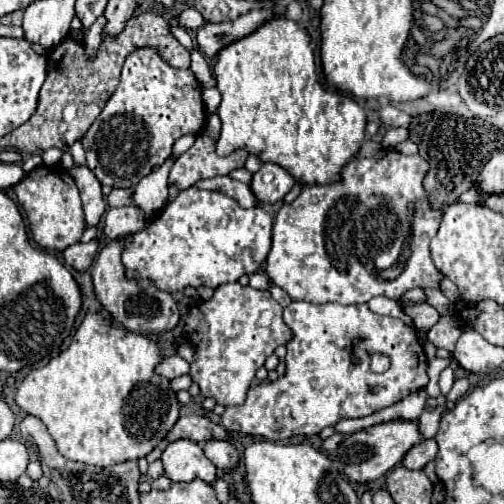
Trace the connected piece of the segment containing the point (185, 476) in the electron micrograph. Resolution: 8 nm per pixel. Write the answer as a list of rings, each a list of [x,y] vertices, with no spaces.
[[[179,439],[167,443],[161,453],[165,475],[171,481],[193,481],[203,479],[207,483],[215,483],[217,467],[205,457],[203,447],[189,439]]]

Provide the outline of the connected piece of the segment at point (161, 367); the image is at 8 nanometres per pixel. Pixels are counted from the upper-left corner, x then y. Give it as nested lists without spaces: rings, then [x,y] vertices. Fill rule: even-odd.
[[[171,355],[171,357],[161,359],[161,363],[155,367],[155,373],[163,375],[167,379],[173,379],[173,377],[185,375],[187,369],[189,369],[189,363],[181,355]]]

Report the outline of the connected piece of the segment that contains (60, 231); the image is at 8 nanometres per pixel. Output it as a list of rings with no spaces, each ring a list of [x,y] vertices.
[[[41,165],[41,167],[33,169],[31,173],[27,173],[25,179],[15,185],[15,193],[17,193],[21,207],[27,213],[33,239],[43,249],[63,251],[63,249],[67,249],[67,245],[73,245],[81,239],[81,235],[85,231],[83,207],[81,207],[79,189],[73,181],[73,177],[67,173],[67,169],[63,169],[61,165],[53,165],[53,167]]]

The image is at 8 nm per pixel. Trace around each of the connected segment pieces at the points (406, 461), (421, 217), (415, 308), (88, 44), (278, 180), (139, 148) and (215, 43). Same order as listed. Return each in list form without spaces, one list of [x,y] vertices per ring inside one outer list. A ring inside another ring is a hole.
[[[425,439],[425,441],[413,445],[405,453],[401,465],[407,467],[407,469],[423,469],[427,461],[435,459],[435,455],[437,455],[437,443],[435,443],[435,439]]]
[[[385,151],[377,161],[375,155],[373,157],[365,157],[365,159],[353,159],[341,173],[341,181],[339,183],[331,183],[331,185],[313,185],[313,187],[303,187],[303,191],[299,193],[299,197],[291,203],[291,205],[283,205],[277,213],[275,225],[273,225],[273,245],[271,251],[267,255],[267,275],[269,279],[279,285],[293,301],[309,301],[309,303],[341,303],[341,305],[351,305],[351,303],[367,303],[371,297],[375,295],[385,295],[391,299],[399,299],[407,289],[413,287],[423,287],[423,289],[439,289],[439,283],[443,279],[443,273],[435,267],[435,263],[431,261],[431,253],[429,253],[429,241],[435,237],[437,229],[439,229],[439,221],[441,221],[441,213],[433,211],[427,203],[425,197],[425,189],[423,189],[423,177],[429,171],[429,163],[421,157],[421,155],[401,155],[399,151]]]
[[[417,303],[417,305],[407,305],[403,307],[409,317],[413,317],[417,329],[431,329],[439,321],[439,313],[429,305],[429,303]]]
[[[99,17],[87,31],[85,31],[85,57],[93,59],[97,53],[97,47],[101,45],[101,31],[105,25],[105,17]]]
[[[263,163],[257,173],[253,173],[251,179],[251,191],[259,199],[259,203],[277,203],[281,201],[291,187],[295,185],[295,179],[279,165],[275,163]]]
[[[137,49],[127,57],[123,65],[121,83],[117,91],[111,95],[101,115],[95,119],[95,123],[87,129],[87,133],[81,139],[83,149],[87,153],[87,167],[103,185],[133,189],[145,175],[149,175],[153,169],[167,161],[175,139],[183,135],[197,135],[205,127],[205,121],[207,113],[201,99],[201,83],[197,81],[193,71],[171,67],[153,49]]]
[[[253,9],[253,11],[247,11],[245,15],[239,15],[237,19],[231,19],[231,21],[205,23],[199,27],[199,33],[197,33],[199,49],[205,57],[215,57],[221,49],[251,35],[263,23],[267,23],[275,17],[279,17],[279,15],[269,9]]]

